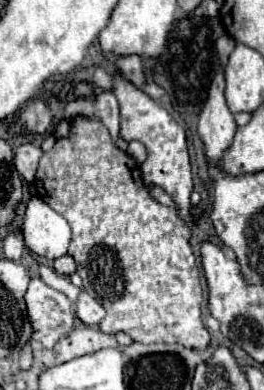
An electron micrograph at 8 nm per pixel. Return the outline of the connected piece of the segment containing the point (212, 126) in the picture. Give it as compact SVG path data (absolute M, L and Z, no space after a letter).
M217 72L211 88L209 98L201 110L197 132L205 146L205 158L209 168L219 168L223 152L231 146L231 140L235 136L235 118L225 102L225 78L223 72Z

